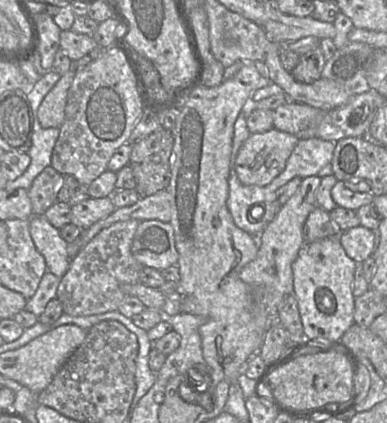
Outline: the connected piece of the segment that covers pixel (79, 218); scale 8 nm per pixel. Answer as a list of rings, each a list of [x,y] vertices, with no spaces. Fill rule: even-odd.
[[[110,197],[88,198],[71,206],[71,224],[82,230],[112,214],[116,210]]]

